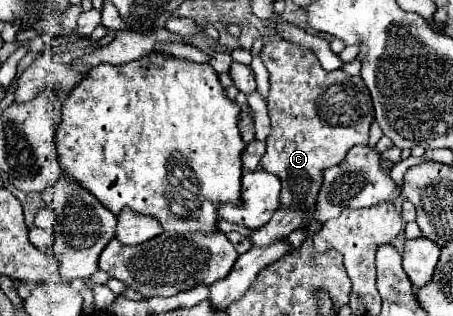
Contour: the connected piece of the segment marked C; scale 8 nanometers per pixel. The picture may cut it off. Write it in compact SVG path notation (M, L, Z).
M277 40L267 42L261 50L261 60L269 70L269 96L267 96L267 110L271 118L271 134L267 136L267 152L261 158L261 168L273 172L281 178L281 206L295 206L295 208L313 208L317 192L323 182L323 172L347 156L347 152L357 144L367 144L369 140L369 126L373 122L373 102L369 90L361 76L349 76L343 70L325 72L311 54L311 50L303 50L301 46L293 46L293 42Z

